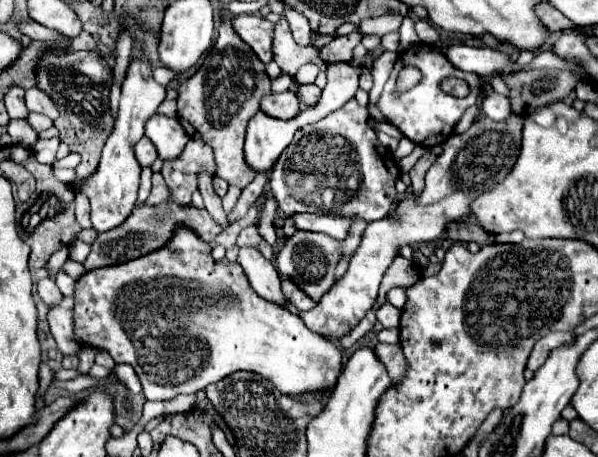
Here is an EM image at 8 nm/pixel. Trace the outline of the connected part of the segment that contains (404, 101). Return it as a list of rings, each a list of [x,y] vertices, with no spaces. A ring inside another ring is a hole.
[[[419,43],[419,45],[413,45],[413,47],[405,49],[403,53],[399,53],[397,63],[395,63],[395,67],[393,67],[393,71],[391,71],[391,77],[389,77],[389,81],[385,83],[385,89],[383,89],[383,93],[381,93],[379,101],[377,101],[377,107],[379,107],[381,113],[389,119],[389,123],[393,123],[405,137],[409,137],[409,139],[411,139],[413,143],[417,143],[417,145],[423,145],[423,147],[431,149],[431,147],[435,147],[435,145],[445,143],[445,141],[451,137],[451,133],[453,133],[457,121],[463,117],[463,113],[465,113],[467,107],[481,103],[481,99],[483,99],[483,89],[485,89],[483,77],[479,77],[477,73],[465,73],[465,71],[453,67],[451,61],[449,61],[435,45],[423,45],[423,43]],[[407,65],[415,65],[415,67],[421,71],[423,77],[421,77],[421,81],[419,81],[413,89],[409,89],[407,93],[395,95],[395,79],[397,79],[401,67],[407,67]],[[447,77],[465,79],[465,81],[471,85],[469,97],[457,99],[457,97],[445,93],[445,91],[441,89],[441,83],[443,83]]]

